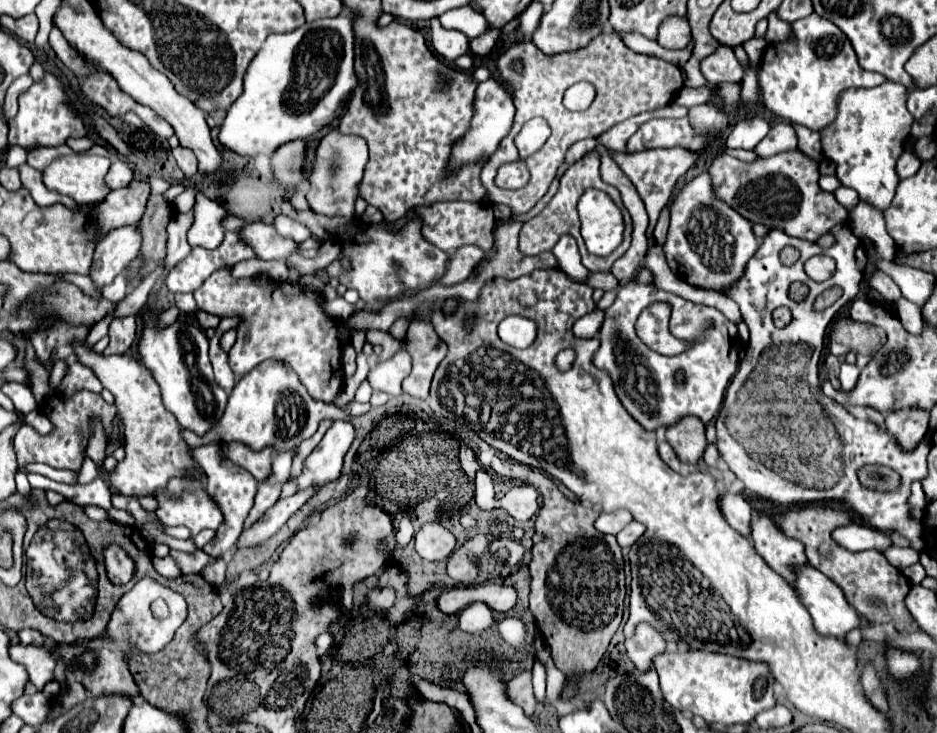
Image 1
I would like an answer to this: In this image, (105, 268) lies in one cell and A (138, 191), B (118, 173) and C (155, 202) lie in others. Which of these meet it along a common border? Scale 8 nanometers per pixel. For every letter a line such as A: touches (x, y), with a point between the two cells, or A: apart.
A: touches (117, 227)
B: apart
C: touches (141, 236)

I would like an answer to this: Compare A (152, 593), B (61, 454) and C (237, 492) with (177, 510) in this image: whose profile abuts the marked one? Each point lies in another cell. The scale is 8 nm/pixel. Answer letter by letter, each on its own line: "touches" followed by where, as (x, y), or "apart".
A: apart
B: apart
C: touches (214, 503)

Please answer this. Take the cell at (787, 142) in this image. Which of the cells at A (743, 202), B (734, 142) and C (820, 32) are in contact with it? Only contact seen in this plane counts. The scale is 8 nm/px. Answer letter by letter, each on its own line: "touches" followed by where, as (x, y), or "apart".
A: touches (777, 153)
B: touches (762, 138)
C: touches (785, 122)

